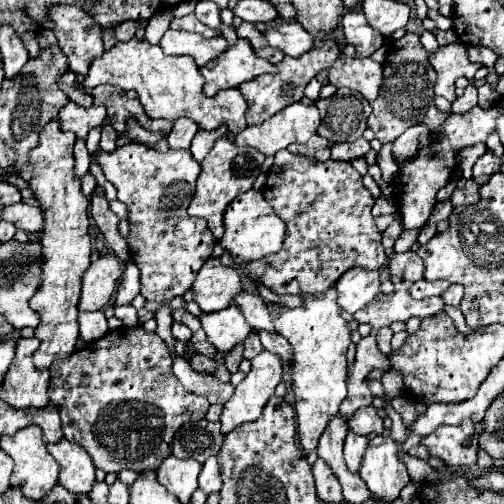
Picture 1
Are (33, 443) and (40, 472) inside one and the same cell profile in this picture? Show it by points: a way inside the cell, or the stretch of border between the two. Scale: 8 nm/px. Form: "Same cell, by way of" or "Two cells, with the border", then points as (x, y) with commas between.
Same cell, by way of (31, 461)

